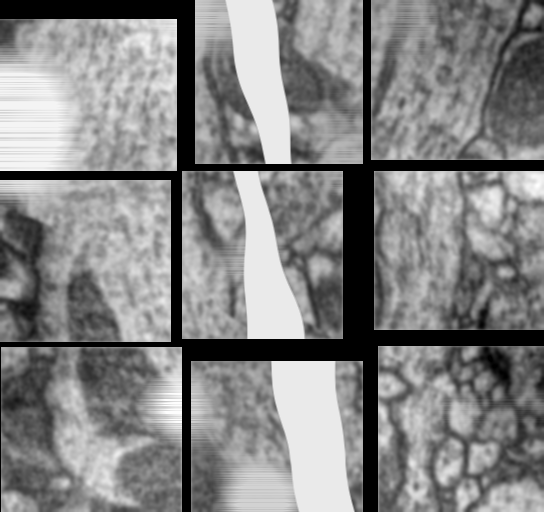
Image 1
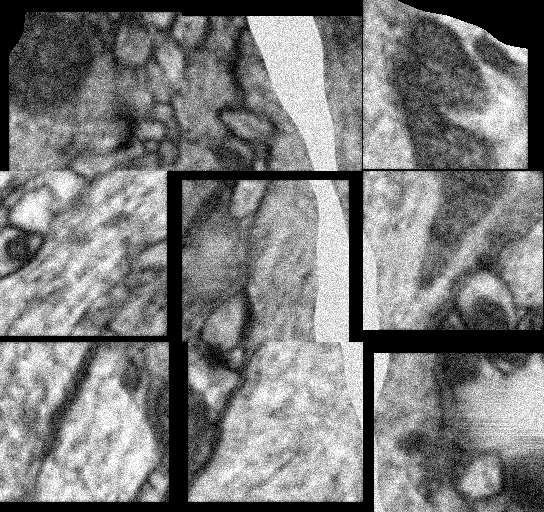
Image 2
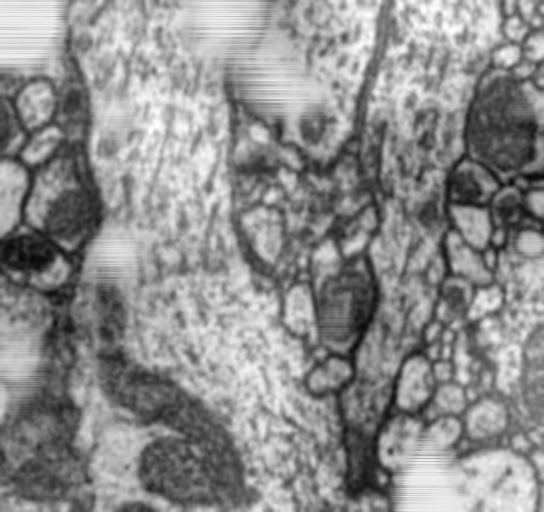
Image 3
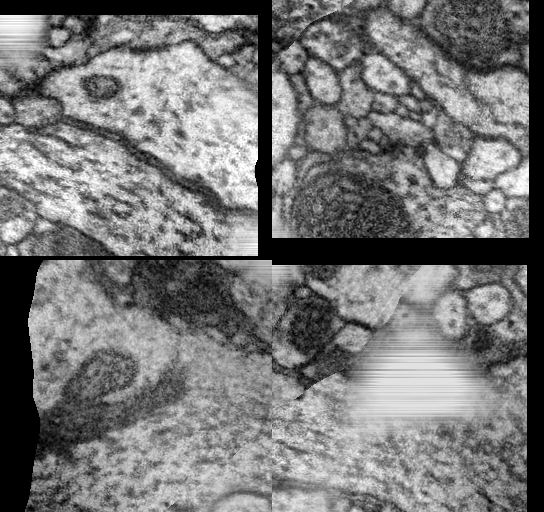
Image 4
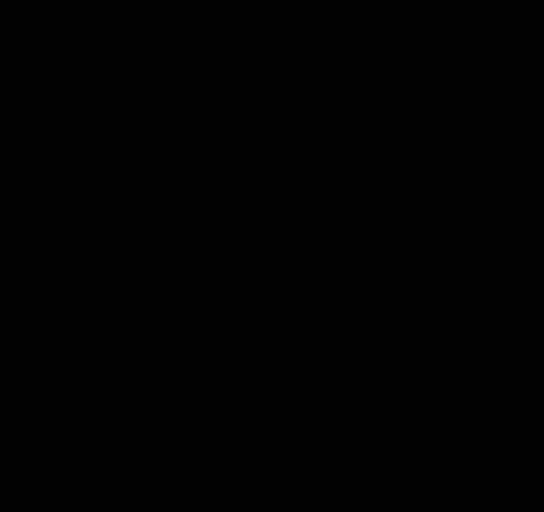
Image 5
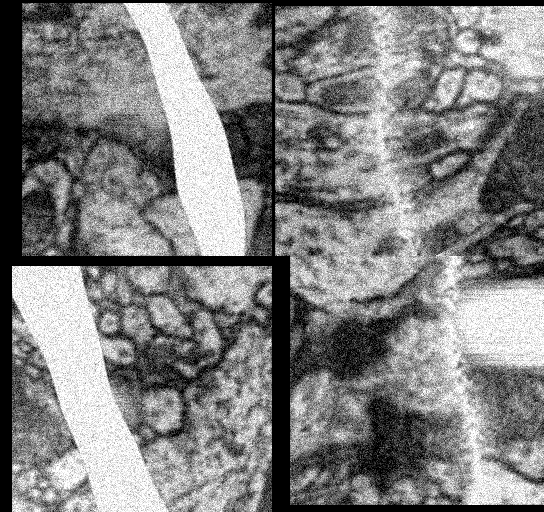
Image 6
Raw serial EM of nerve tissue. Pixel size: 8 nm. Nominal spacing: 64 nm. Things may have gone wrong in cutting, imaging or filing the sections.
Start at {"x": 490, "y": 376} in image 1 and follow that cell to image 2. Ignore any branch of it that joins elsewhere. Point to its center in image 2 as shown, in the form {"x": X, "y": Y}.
{"x": 142, "y": 95}

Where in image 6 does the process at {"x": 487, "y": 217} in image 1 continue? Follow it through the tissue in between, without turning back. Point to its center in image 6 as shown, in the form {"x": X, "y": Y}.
{"x": 443, "y": 97}

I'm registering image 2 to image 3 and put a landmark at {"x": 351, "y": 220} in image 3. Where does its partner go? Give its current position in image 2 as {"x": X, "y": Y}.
{"x": 157, "y": 269}

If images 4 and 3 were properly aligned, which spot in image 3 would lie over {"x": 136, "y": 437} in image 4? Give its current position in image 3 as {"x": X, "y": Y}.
{"x": 225, "y": 414}

